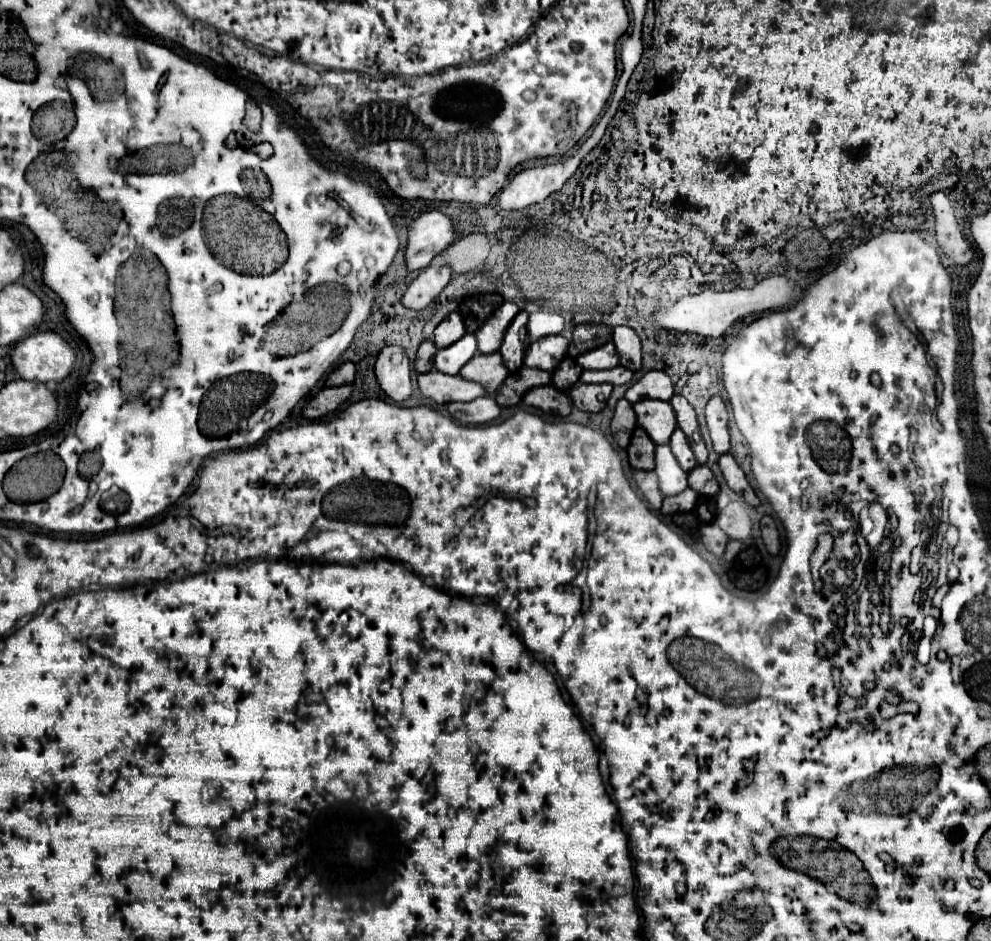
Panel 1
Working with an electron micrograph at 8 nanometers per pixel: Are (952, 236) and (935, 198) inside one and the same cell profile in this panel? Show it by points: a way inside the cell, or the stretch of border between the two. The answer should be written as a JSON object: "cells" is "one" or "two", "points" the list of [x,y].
{"cells":"one","points":[[948,212]]}

